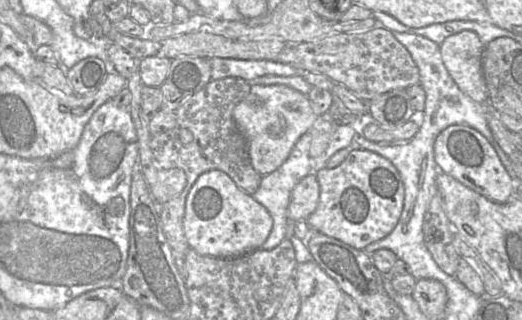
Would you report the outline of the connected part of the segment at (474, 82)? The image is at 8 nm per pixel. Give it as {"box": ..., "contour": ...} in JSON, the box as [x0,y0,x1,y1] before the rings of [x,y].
{"box":[440,31,488,102],"contour":[[[461,31],[440,44],[444,66],[460,91],[473,101],[488,102],[488,92],[482,71],[484,45],[472,31]]]}

